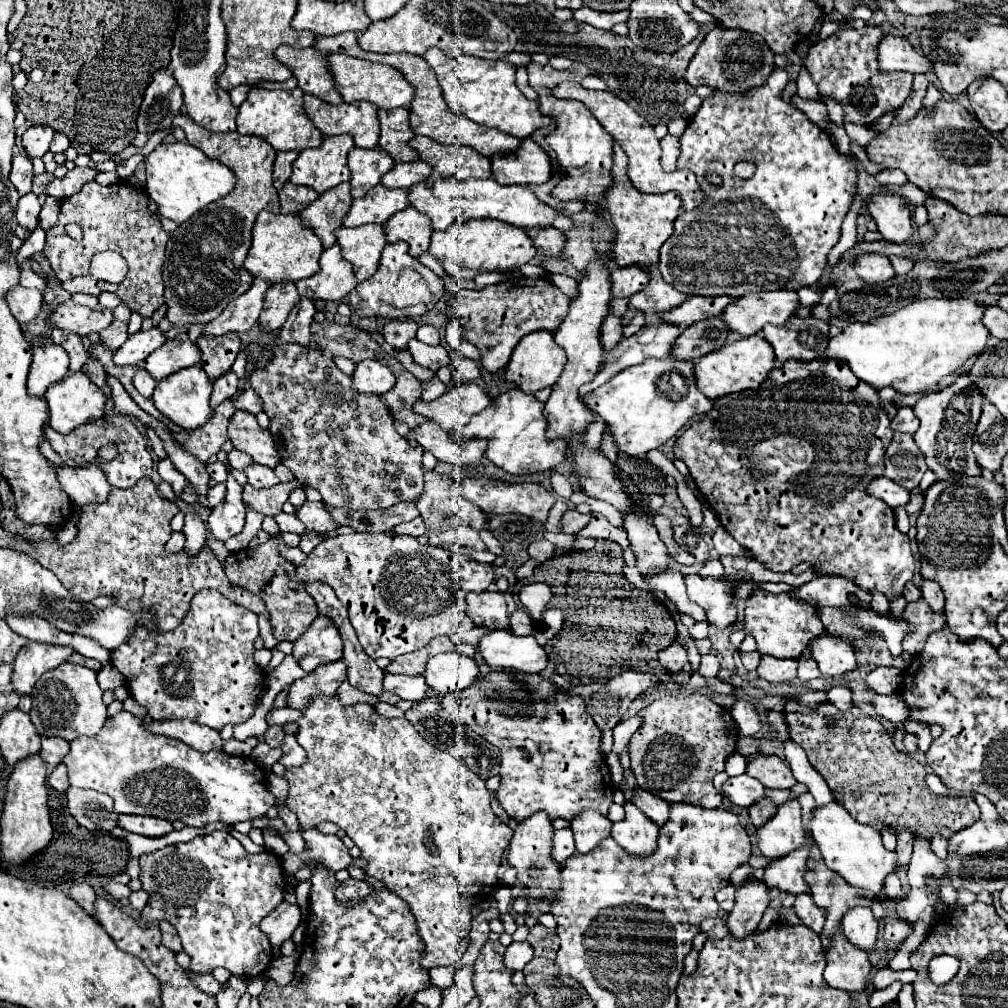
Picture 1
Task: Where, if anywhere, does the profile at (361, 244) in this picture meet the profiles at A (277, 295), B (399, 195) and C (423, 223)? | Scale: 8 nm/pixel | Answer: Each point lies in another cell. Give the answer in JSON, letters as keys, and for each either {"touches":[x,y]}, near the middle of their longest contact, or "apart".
{"A":"apart","B":{"touches":[363,225]},"C":{"touches":[384,234]}}

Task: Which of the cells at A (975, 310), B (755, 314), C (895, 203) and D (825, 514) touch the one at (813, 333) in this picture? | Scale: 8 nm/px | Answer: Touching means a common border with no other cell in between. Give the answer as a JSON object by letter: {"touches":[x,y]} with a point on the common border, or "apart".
{"A":{"touches":[826,348]},"B":{"touches":[774,324]},"C":"apart","D":{"touches":[799,360]}}

